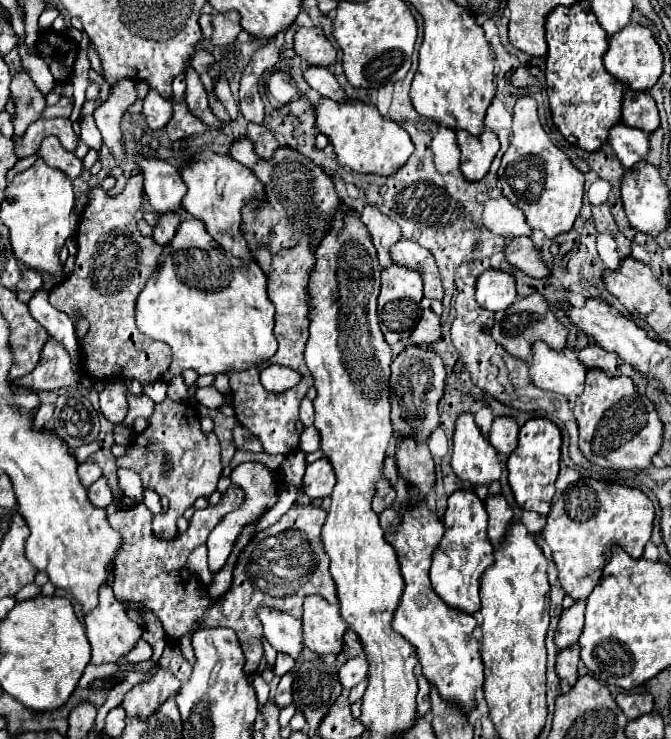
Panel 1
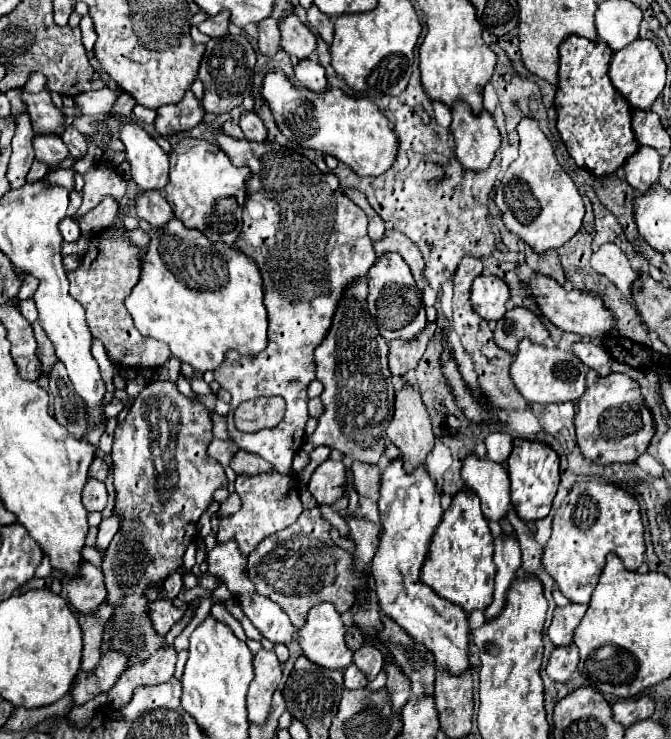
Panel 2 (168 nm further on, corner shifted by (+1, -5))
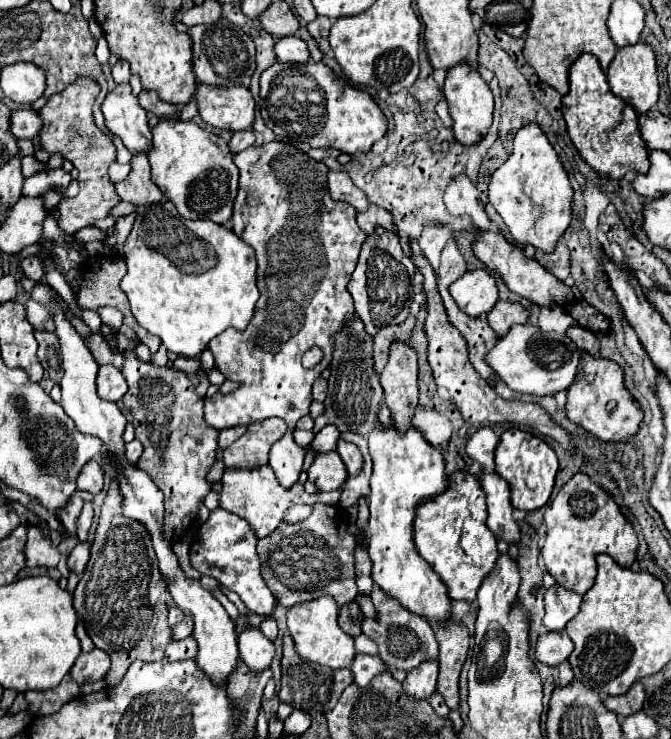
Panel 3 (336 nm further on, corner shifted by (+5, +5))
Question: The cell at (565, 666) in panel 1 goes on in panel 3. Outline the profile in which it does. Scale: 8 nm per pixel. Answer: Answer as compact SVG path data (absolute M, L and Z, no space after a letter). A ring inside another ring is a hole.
M565 630L547 632L537 640L535 658L547 666L559 666L571 656L571 650L573 650L573 642Z

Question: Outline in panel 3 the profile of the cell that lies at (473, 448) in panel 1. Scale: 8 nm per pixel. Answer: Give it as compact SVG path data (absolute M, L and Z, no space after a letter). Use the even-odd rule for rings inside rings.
M481 472L479 482L487 496L487 526L497 536L511 542L519 542L519 526L513 518L513 506L509 502L507 482L497 472Z

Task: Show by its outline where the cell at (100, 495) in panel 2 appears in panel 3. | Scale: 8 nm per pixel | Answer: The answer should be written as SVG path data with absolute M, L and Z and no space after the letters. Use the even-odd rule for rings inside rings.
M91 460L91 462L87 462L87 466L83 466L83 470L79 474L77 490L99 494L103 490L103 478L105 478L105 474L103 474L101 466L95 460Z

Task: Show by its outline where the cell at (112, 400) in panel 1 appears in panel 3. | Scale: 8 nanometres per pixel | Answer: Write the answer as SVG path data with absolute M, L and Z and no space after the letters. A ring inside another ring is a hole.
M101 366L97 374L97 388L99 396L109 402L119 402L127 392L127 382L119 368L115 366Z

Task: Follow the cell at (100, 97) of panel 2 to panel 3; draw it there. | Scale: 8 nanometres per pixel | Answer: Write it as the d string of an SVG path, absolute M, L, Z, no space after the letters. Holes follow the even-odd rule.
M119 60L119 62L113 66L111 74L113 74L113 80L115 80L115 84L129 84L131 72L129 72L129 66L127 66L127 62Z

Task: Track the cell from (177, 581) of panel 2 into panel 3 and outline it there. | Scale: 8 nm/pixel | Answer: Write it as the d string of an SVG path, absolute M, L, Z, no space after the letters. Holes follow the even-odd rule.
M215 508L209 516L209 520L201 526L199 536L191 544L191 566L199 570L201 574L207 574L215 580L219 580L229 590L237 592L243 604L263 616L269 618L275 610L275 598L267 584L263 582L263 576L259 572L259 556L257 556L257 538L255 532L247 526L247 522L223 508Z

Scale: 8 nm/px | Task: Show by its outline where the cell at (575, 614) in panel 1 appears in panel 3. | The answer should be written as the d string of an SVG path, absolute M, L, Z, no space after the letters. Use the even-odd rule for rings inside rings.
M553 586L545 594L545 618L543 626L547 630L559 632L565 624L579 612L581 596L575 592L565 590L563 586Z

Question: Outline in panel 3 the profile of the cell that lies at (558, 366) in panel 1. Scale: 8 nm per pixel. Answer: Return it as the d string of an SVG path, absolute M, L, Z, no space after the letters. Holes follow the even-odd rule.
M517 324L487 354L487 362L511 390L533 396L549 396L559 390L567 390L575 382L581 362L581 350L565 334L545 334L533 324Z

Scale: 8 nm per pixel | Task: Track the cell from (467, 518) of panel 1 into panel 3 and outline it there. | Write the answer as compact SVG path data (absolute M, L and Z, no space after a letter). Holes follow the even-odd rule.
M467 470L455 472L451 476L449 490L417 508L415 548L439 574L451 600L475 600L483 578L487 578L495 566L495 560L499 558L497 538L487 528L485 520L485 494L477 476L469 474Z

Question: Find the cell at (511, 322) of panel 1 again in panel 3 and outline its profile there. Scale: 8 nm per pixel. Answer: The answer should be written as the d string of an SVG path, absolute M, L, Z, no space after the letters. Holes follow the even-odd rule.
M499 300L495 304L495 308L489 312L487 322L495 330L495 334L499 338L503 338L503 334L507 334L513 324L527 324L529 322L529 310L523 308L519 302Z

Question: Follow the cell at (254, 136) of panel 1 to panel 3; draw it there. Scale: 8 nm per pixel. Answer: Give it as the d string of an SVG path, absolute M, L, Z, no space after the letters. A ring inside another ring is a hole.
M199 86L195 92L199 116L203 122L225 130L251 130L255 120L255 102L245 86L213 88Z

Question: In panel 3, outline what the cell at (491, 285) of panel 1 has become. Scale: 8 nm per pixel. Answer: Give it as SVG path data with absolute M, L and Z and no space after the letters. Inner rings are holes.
M471 270L463 274L451 288L451 296L469 316L487 314L497 302L497 282L487 270Z

